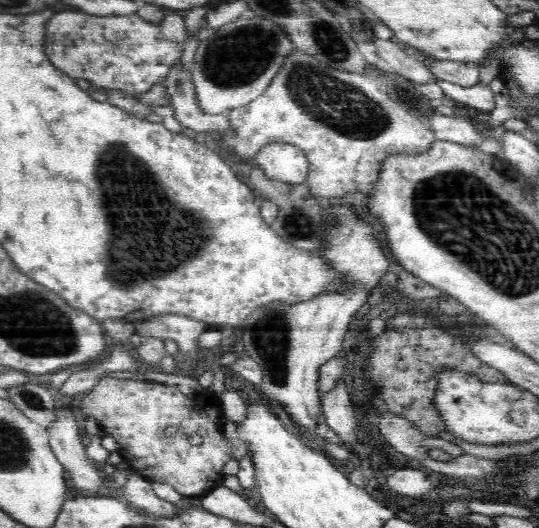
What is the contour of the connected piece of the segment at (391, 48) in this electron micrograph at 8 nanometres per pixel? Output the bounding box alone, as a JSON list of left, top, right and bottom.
[374,39,437,85]

